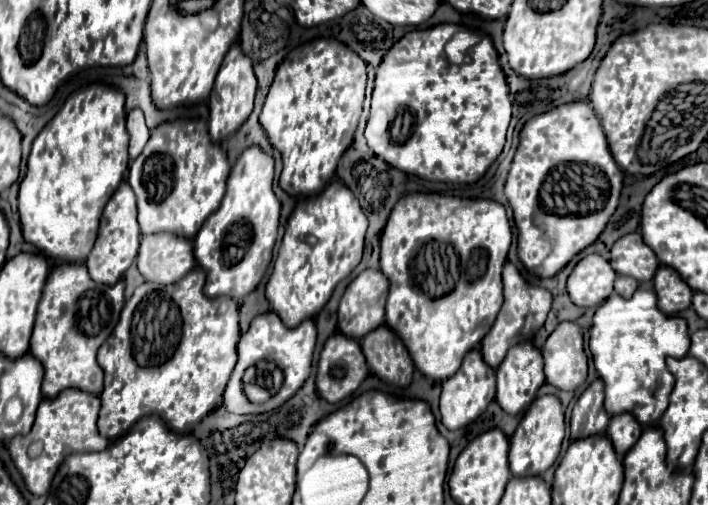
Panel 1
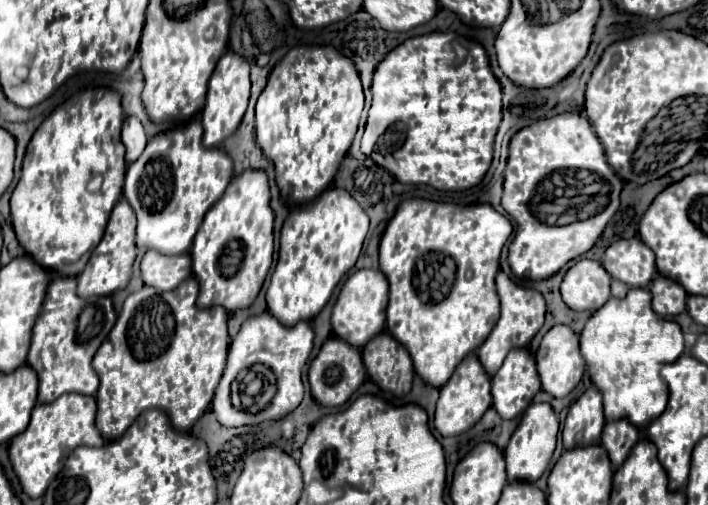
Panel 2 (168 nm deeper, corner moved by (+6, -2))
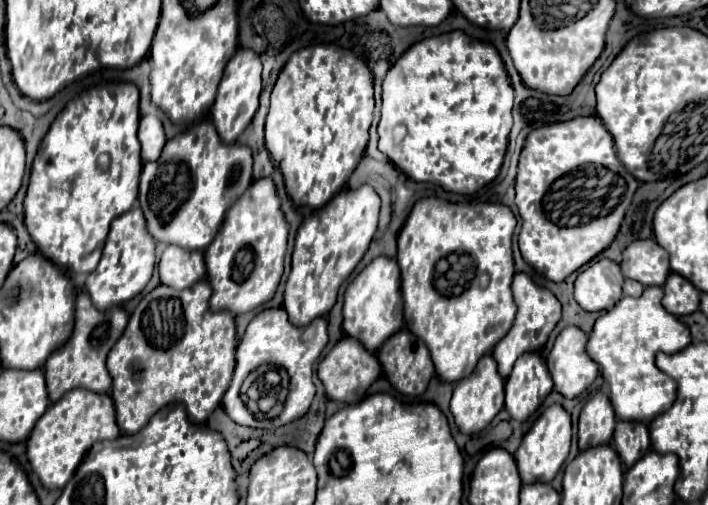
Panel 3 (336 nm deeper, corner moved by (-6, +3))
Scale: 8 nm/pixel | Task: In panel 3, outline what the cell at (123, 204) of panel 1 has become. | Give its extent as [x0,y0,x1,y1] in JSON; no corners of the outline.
[84,204,156,312]

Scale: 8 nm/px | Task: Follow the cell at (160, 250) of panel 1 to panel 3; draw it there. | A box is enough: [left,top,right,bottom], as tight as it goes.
[158,246,206,290]

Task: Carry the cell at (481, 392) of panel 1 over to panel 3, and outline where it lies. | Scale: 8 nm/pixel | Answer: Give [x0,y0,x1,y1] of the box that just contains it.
[450,354,504,434]

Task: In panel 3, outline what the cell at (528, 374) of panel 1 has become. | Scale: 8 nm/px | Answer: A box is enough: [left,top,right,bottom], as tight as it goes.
[506,352,552,422]

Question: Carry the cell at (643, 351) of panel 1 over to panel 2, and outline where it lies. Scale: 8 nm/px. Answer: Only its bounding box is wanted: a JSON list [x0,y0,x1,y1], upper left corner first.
[580,289,686,427]

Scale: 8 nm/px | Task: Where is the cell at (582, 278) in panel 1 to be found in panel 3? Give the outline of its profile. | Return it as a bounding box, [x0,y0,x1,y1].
[574,260,624,312]

